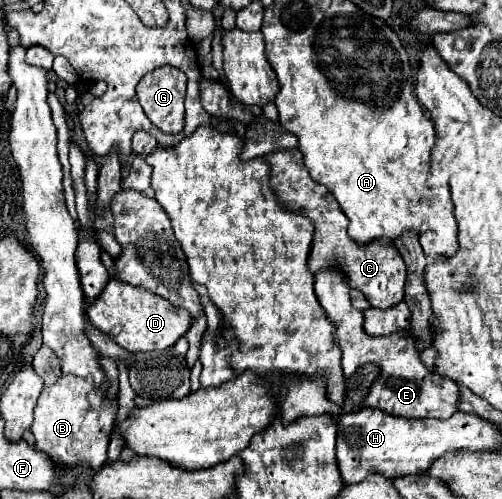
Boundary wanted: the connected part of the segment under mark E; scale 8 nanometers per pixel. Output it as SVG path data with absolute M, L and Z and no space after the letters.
M332 269L318 271L314 275L314 289L328 319L336 325L336 345L342 351L342 369L346 381L350 381L356 375L356 371L366 363L378 367L378 379L370 385L366 397L362 399L362 407L376 407L388 415L406 417L406 419L422 419L422 417L448 419L458 411L456 409L460 395L458 385L436 371L426 369L412 337L400 333L388 337L366 335L362 327L364 315L350 305L350 287L340 271L332 271Z

